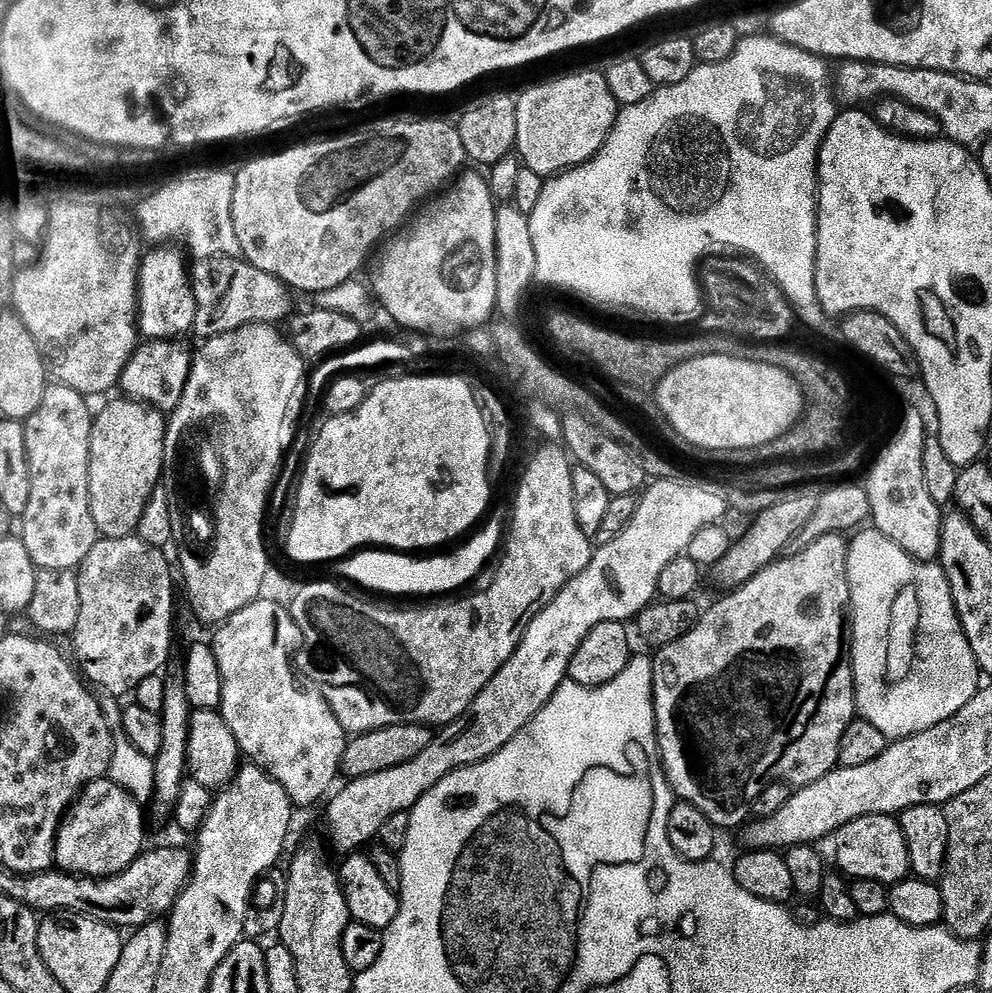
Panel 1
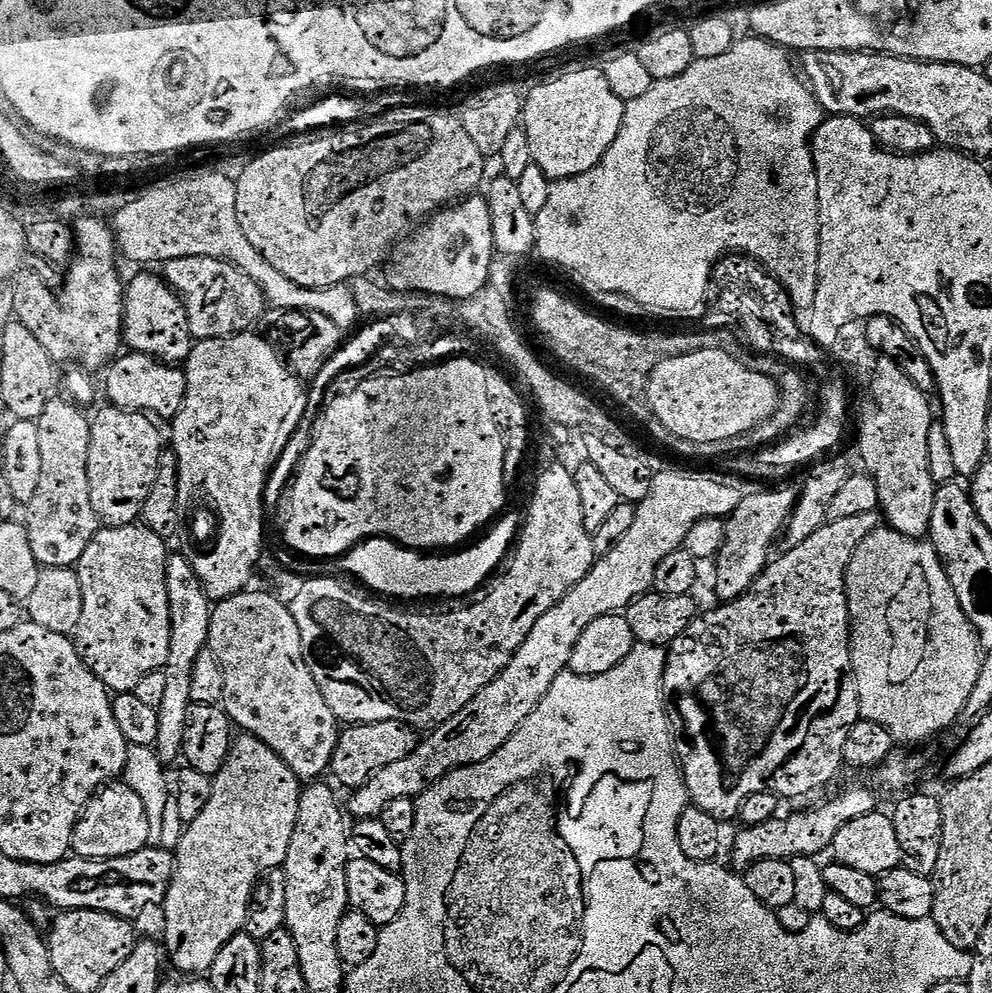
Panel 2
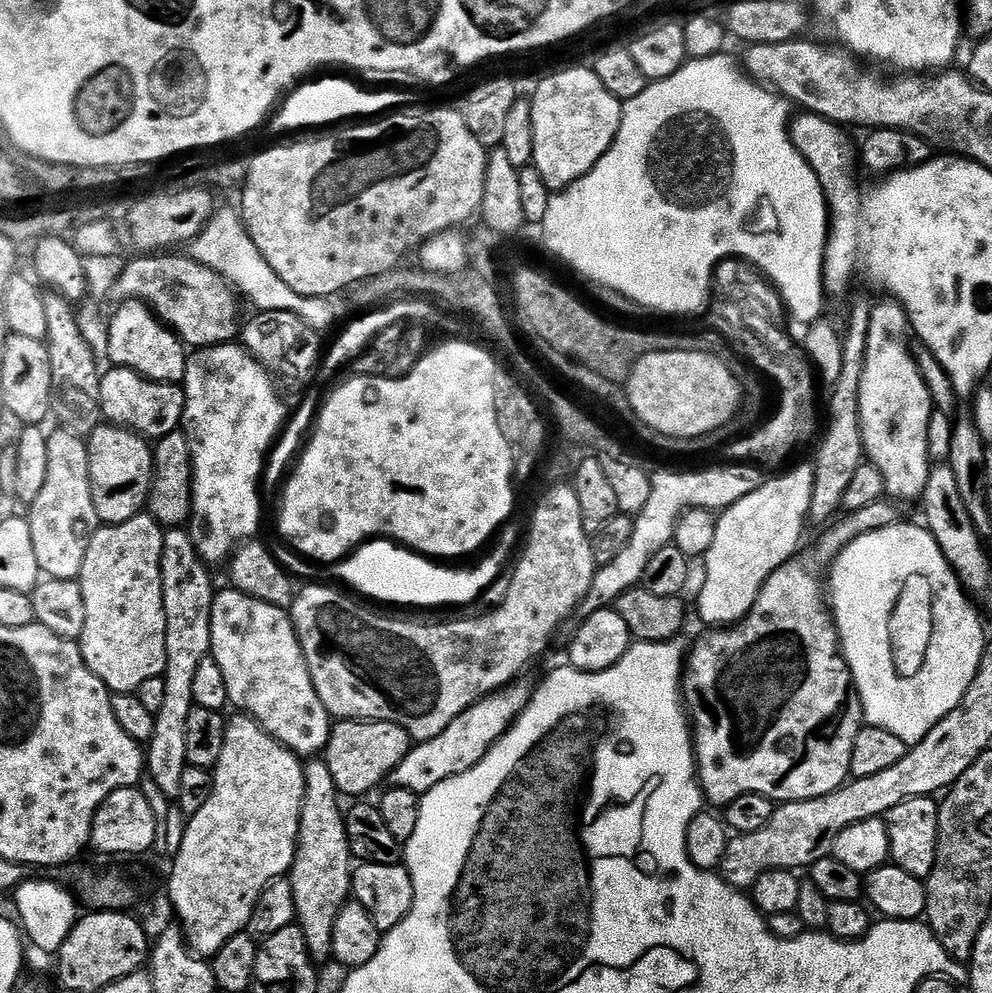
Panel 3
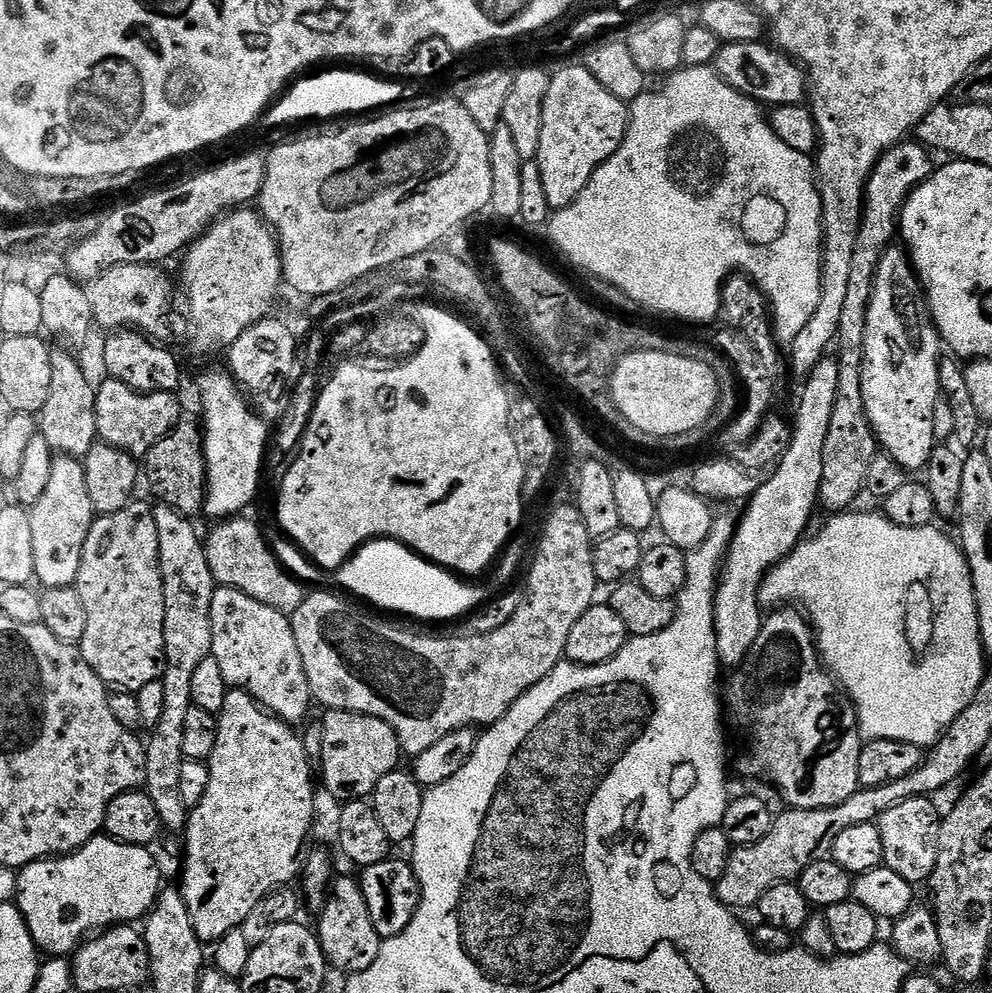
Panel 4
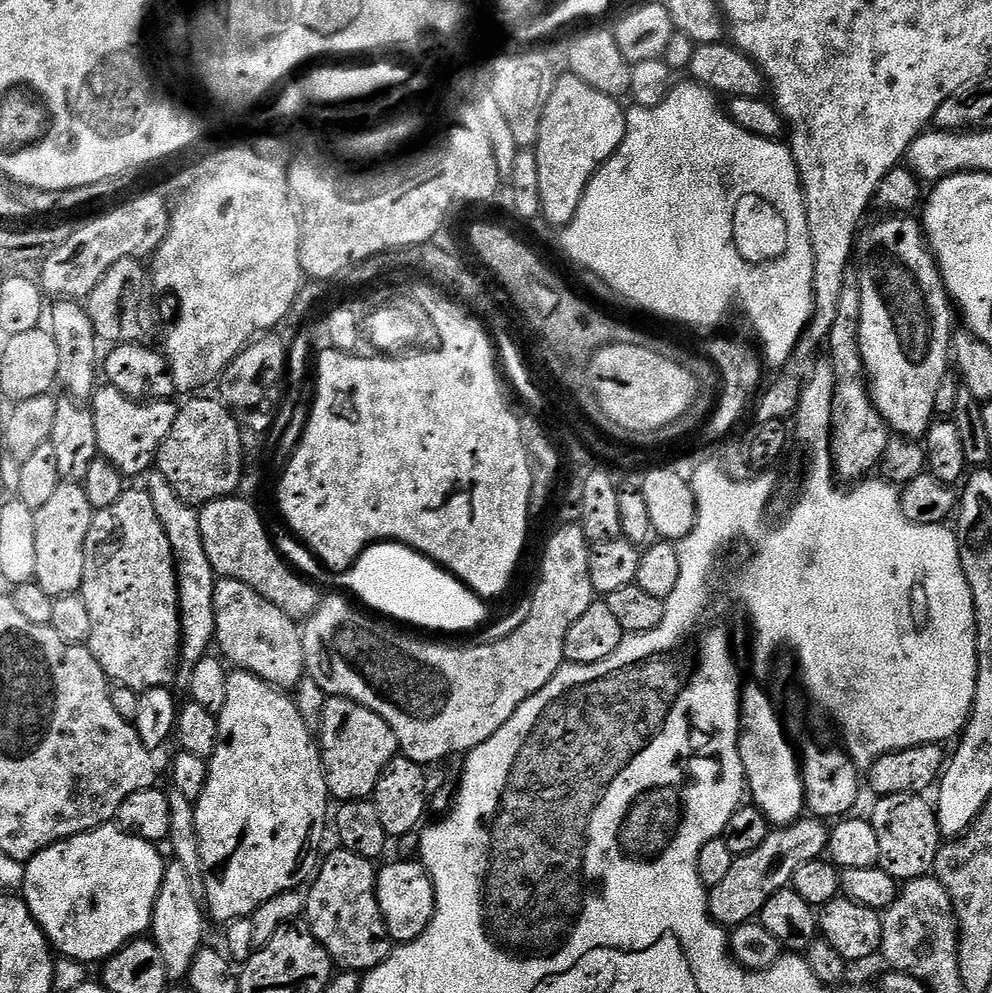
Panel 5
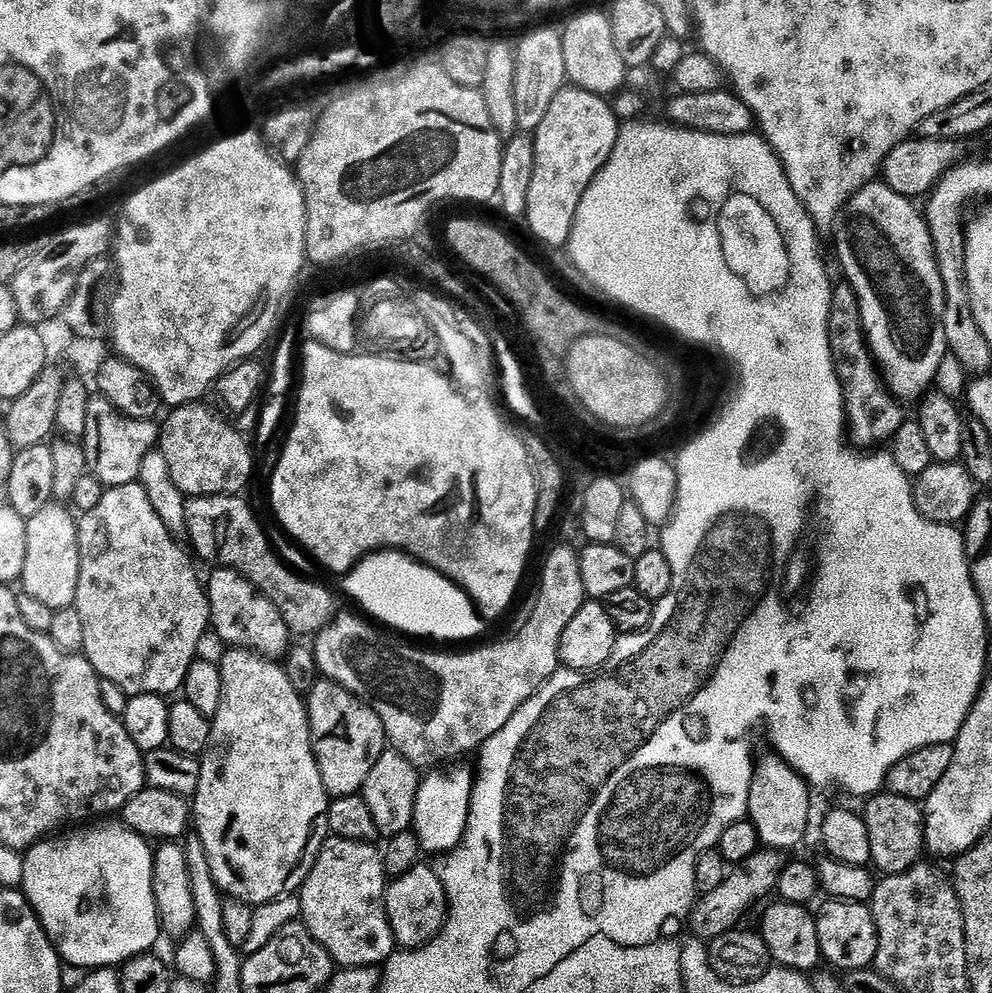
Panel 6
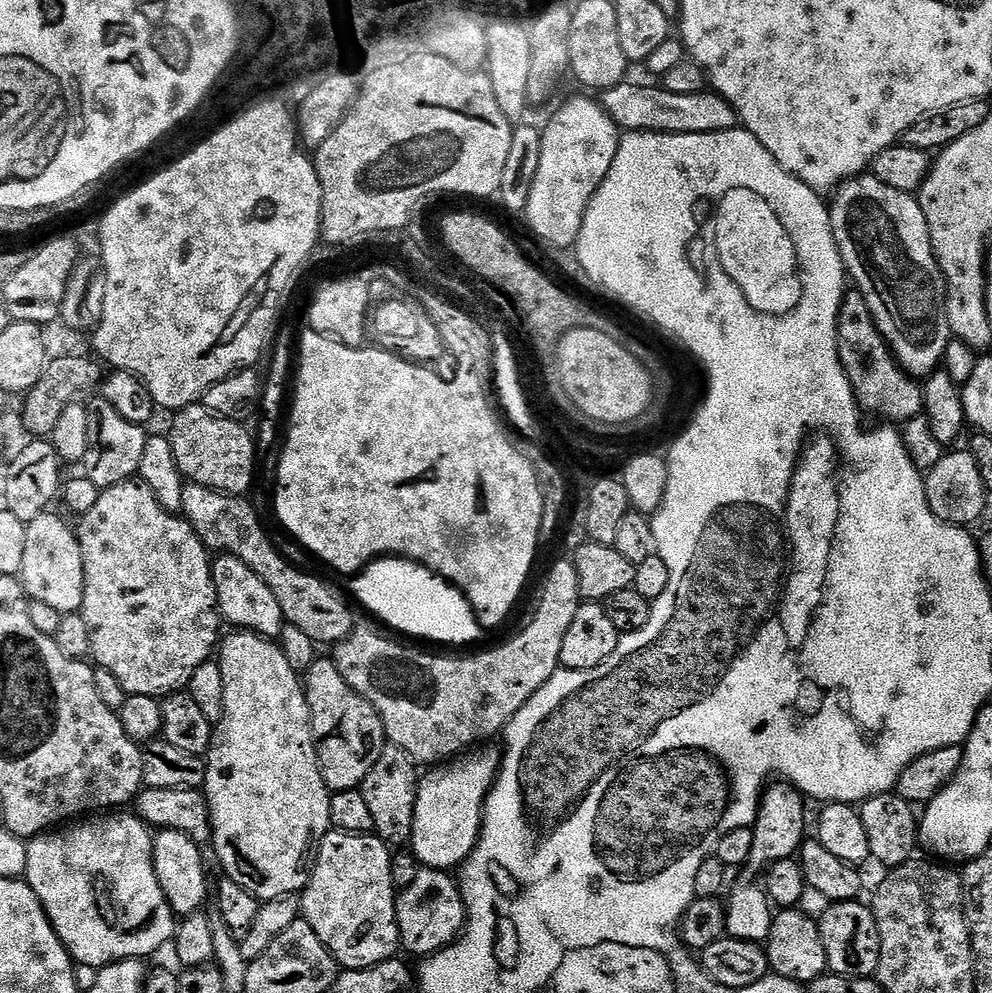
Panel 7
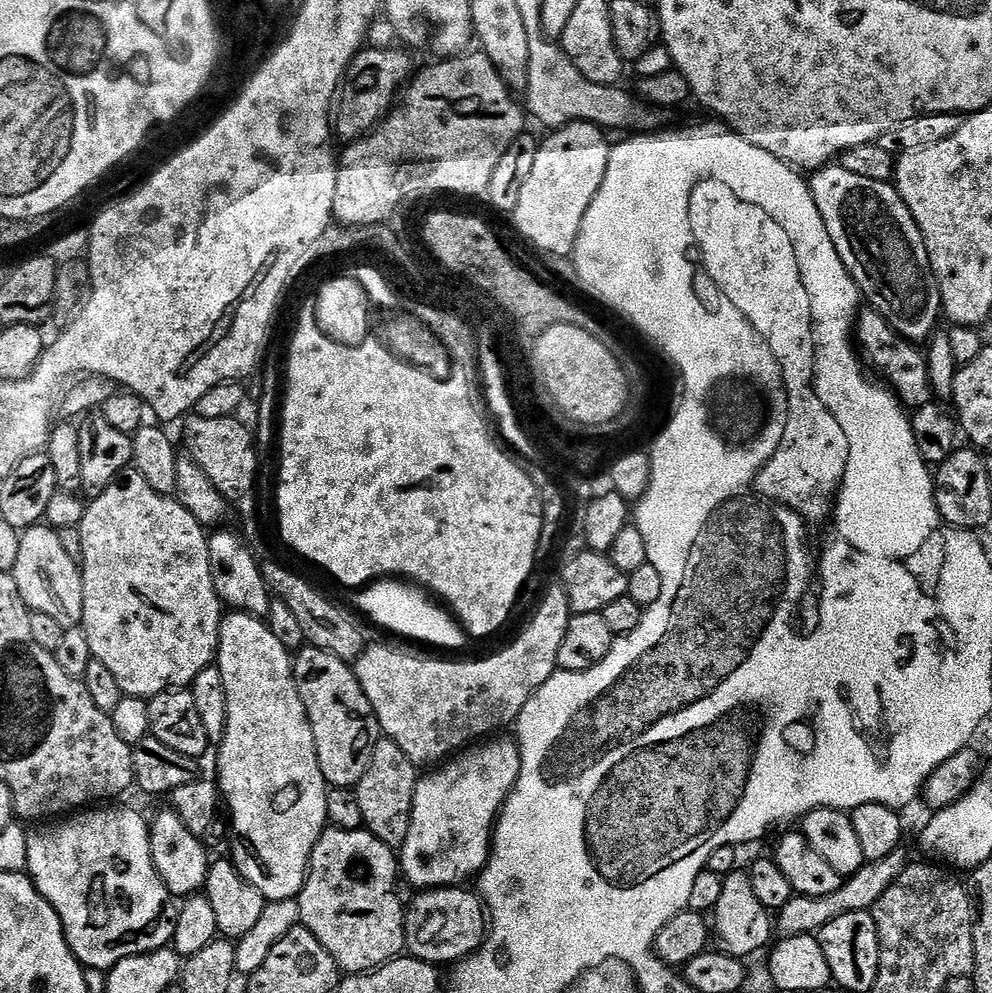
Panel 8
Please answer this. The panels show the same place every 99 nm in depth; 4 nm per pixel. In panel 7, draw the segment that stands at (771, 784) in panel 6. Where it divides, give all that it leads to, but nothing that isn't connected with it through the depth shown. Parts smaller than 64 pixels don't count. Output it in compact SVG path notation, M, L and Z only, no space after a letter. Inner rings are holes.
M771 785L762 795L756 821L752 827L754 841L753 849L750 850L750 858L737 873L736 882L734 880L728 890L730 896L725 903L725 933L734 940L759 944L767 941L774 908L767 893L757 882L758 877L774 862L795 857L807 835L804 808L806 802L803 795L791 785L781 785Z

